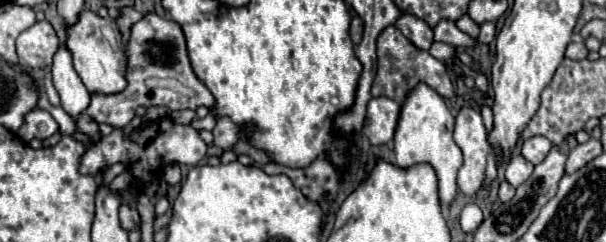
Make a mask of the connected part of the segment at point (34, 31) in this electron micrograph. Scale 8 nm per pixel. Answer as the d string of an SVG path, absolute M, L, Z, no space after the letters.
M46 20L30 26L16 40L16 52L20 60L34 70L50 66L56 50L58 50L58 36Z

